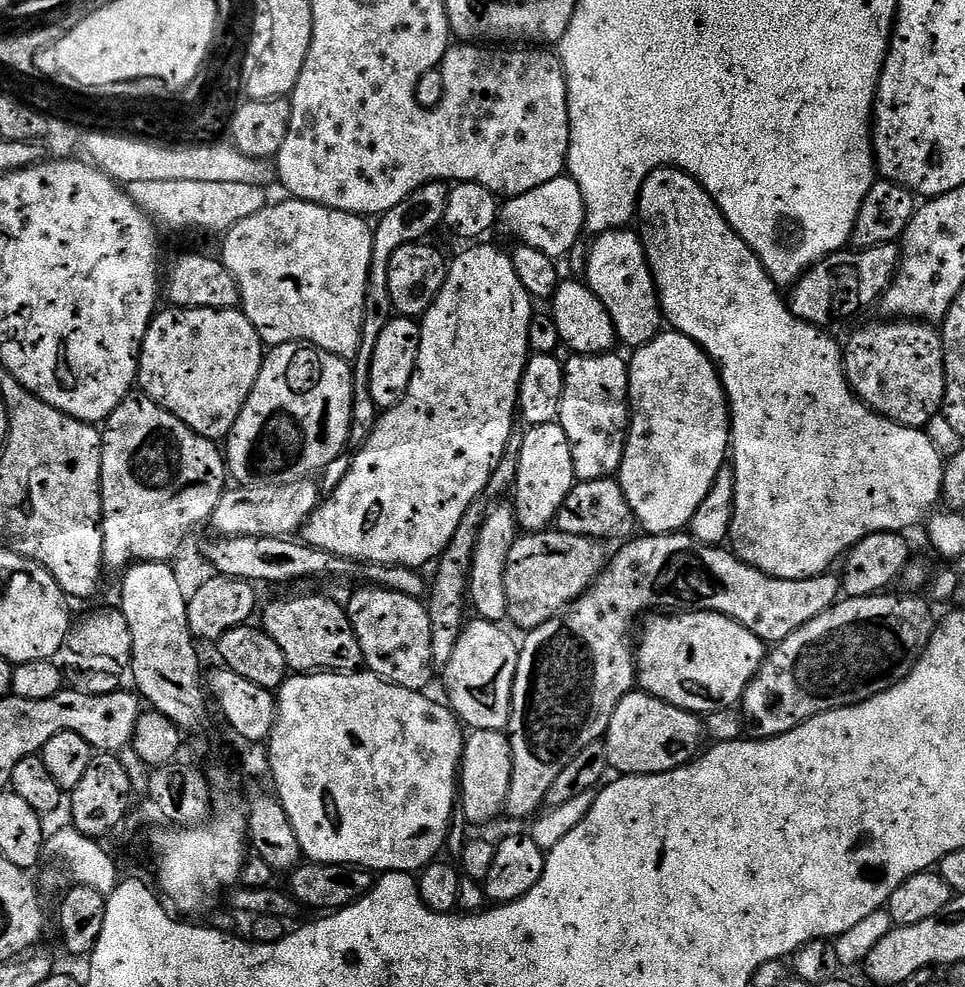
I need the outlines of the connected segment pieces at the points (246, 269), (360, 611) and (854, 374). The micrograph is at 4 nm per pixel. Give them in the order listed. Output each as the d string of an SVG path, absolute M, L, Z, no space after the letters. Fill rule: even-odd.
M284 198L281 204L269 203L258 214L223 233L222 262L240 291L239 307L265 345L310 344L343 360L355 361L358 346L362 346L362 314L372 265L373 231L373 225L355 212Z
M364 586L346 603L348 621L360 643L367 671L390 683L419 692L427 689L434 669L430 654L430 614L420 600L388 588Z
M901 320L901 324L858 329L852 336L856 345L843 349L844 373L852 391L880 416L907 428L923 429L944 407L944 342L931 323ZM860 344L876 344L876 348Z

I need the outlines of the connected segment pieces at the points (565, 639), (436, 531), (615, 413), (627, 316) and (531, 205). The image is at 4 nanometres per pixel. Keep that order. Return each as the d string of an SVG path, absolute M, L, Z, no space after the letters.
M644 534L641 537L641 540L636 540L637 538L629 539L621 547L625 548L617 556L615 553L609 559L604 571L592 583L592 587L575 604L571 605L567 611L556 616L553 620L548 620L542 626L531 629L525 635L528 637L525 638L524 644L522 640L522 643L519 645L520 657L518 658L516 677L514 678L512 719L510 721L510 739L512 741L514 770L510 778L510 794L508 795L508 807L506 809L509 817L512 815L516 820L526 819L525 821L535 817L545 807L548 791L550 790L550 786L554 786L558 774L562 774L562 770L566 770L566 766L570 766L570 762L574 762L574 758L578 758L578 754L582 754L582 750L586 750L586 746L597 743L607 733L608 727L610 726L610 718L614 718L614 710L618 706L618 702L622 702L622 698L633 691L634 685L638 680L634 648L633 645L628 645L628 627L631 626L632 619L639 612L648 612L651 608L660 608L656 610L676 610L681 606L694 612L717 612L723 616L732 617L733 620L737 620L742 626L746 626L746 630L754 633L759 640L775 646L780 641L785 640L790 634L794 634L794 630L798 630L806 622L818 618L818 614L822 614L826 609L832 607L842 596L842 580L839 575L832 576L833 574L825 574L823 576L802 578L801 580L783 580L782 578L768 576L765 572L759 572L758 569L752 568L748 564L743 564L727 547L697 544L691 535L688 534L673 534L670 536L650 536Z
M480 242L475 246L468 246L464 253L455 261L454 259L448 265L448 277L446 282L442 286L442 290L438 294L438 298L430 306L430 310L424 313L422 317L422 323L420 324L420 349L418 350L418 362L416 363L416 372L412 376L412 381L408 387L408 392L405 394L400 403L396 404L393 408L381 411L379 413L374 430L370 434L370 438L362 447L355 453L356 457L352 460L352 465L348 468L348 473L340 480L340 485L332 492L332 497L325 499L317 508L315 514L313 514L306 525L306 543L311 548L321 548L324 552L331 552L333 556L343 556L345 560L353 562L363 562L365 564L401 564L407 568L414 568L417 570L423 569L423 564L431 565L442 553L448 548L449 542L454 538L454 530L458 530L458 522L462 522L462 518L466 514L468 507L474 503L475 500L481 499L482 493L487 489L490 478L492 477L492 470L498 466L498 462L504 457L504 451L508 445L508 439L510 434L514 431L514 424L512 419L517 419L518 416L518 397L520 394L520 379L524 373L524 367L528 365L528 358L530 355L530 349L528 349L528 331L532 328L532 307L534 307L534 301L528 292L522 286L522 282L518 282L518 274L514 274L514 266L512 265L512 257L507 251L503 252L500 248L495 248L492 244L484 244L488 242Z
M601 354L599 356L569 355L563 361L564 393L560 403L558 423L566 430L566 438L570 438L570 450L574 458L574 474L577 481L607 480L615 477L620 470L624 457L624 443L628 441L630 423L630 401L628 399L628 365L625 357L617 354Z
M613 228L610 232L601 232L595 237L592 244L592 253L588 256L588 277L586 283L592 293L606 306L610 318L614 322L617 341L621 345L629 344L629 349L635 350L648 344L662 331L662 309L660 293L656 291L656 283L644 253L644 244L635 231L623 228Z
M561 174L526 194L511 197L505 204L508 205L505 208L503 205L502 216L508 219L517 241L553 258L566 255L579 242L580 231L583 233L586 228L582 190L567 174Z

